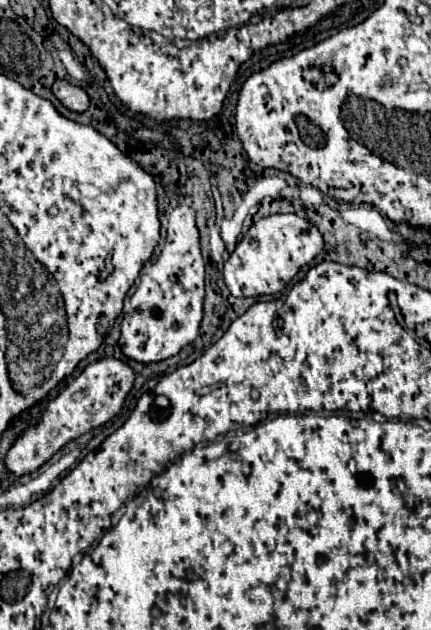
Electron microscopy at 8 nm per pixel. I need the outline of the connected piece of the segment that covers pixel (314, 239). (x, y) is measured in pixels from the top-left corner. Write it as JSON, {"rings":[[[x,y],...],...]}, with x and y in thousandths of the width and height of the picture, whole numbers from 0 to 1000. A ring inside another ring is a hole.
{"rings":[[[638,338],[624,344],[601,348],[582,357],[582,363],[564,373],[564,379],[550,386],[545,398],[522,414],[522,449],[541,471],[601,471],[601,468],[638,468],[661,459],[661,452],[694,433],[694,427],[712,417],[722,417],[740,402],[749,398],[749,376],[740,363],[717,354],[712,348],[694,344],[689,338]]]}

